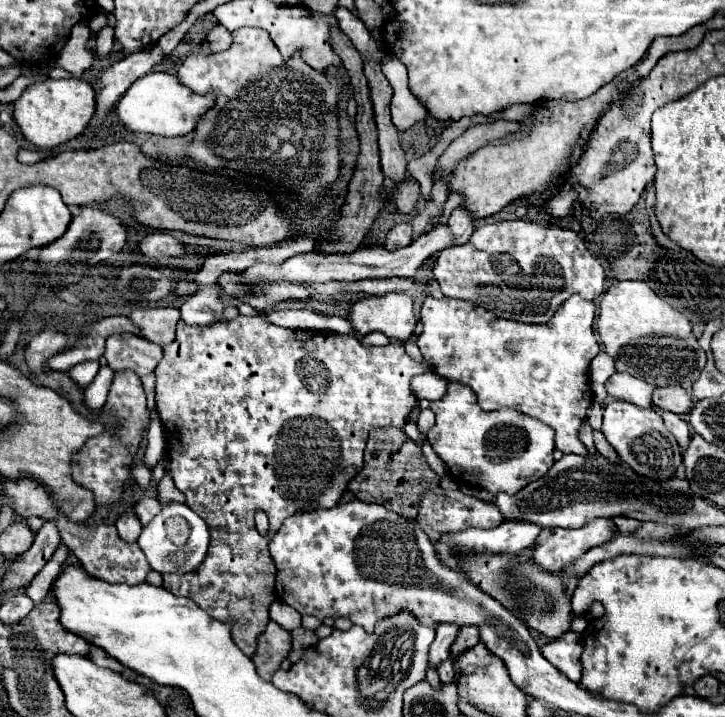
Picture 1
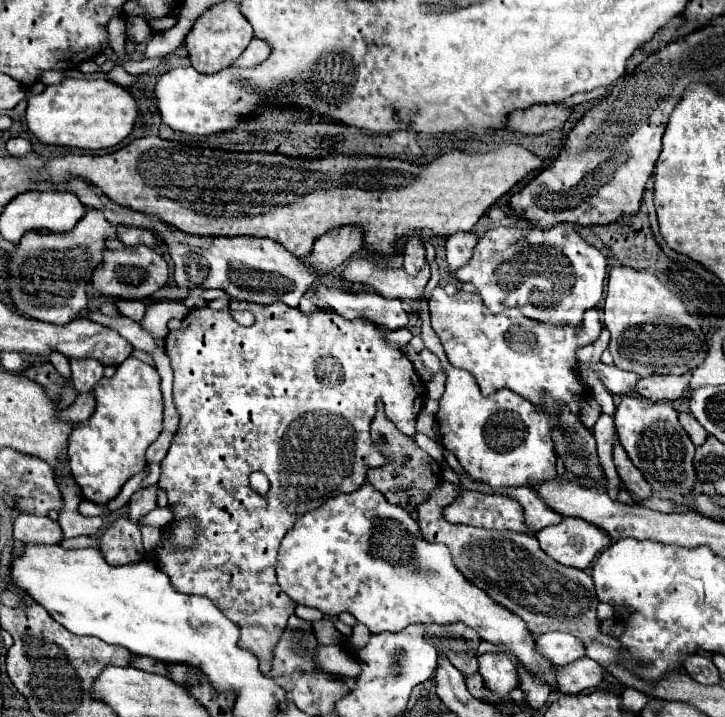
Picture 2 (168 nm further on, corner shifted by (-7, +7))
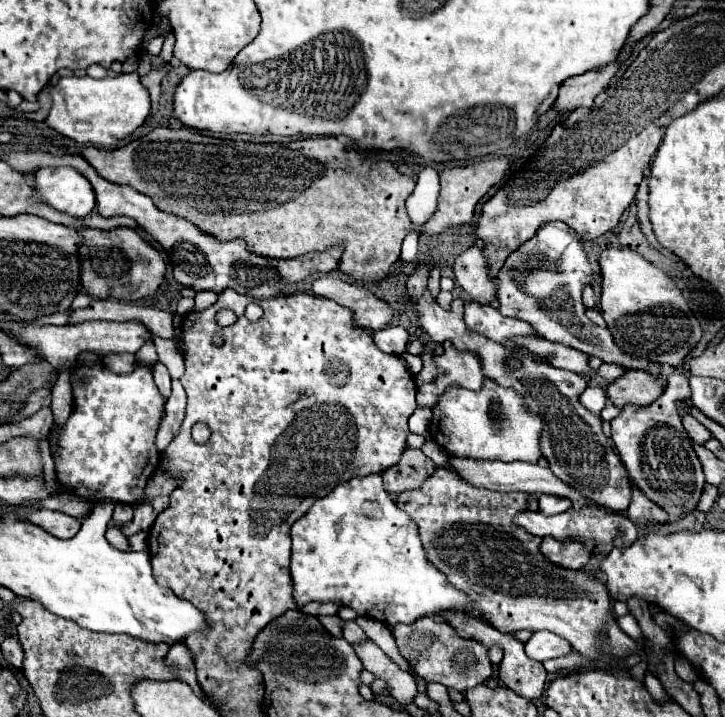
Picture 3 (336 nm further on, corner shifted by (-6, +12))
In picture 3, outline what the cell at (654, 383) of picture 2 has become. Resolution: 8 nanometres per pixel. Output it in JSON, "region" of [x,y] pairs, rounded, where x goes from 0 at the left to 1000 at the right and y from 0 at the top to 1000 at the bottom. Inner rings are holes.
{"region":[[[866,516],[861,519],[861,524],[839,536],[836,550],[852,569],[858,569],[861,563],[894,566],[910,555],[916,541],[919,541],[916,527],[897,524],[894,519],[886,519],[886,516],[880,519]]]}

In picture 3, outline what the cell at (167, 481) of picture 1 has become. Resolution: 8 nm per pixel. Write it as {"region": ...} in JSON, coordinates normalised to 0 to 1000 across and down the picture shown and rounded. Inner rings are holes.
{"region":[[[193,700],[193,703],[185,703],[182,709],[185,709],[185,722],[168,734],[171,748],[201,742],[218,722],[218,714],[210,709],[207,700]]]}

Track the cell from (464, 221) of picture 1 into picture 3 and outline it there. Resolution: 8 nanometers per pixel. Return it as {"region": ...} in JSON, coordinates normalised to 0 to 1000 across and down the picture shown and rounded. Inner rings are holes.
{"region":[[[654,340],[626,360],[623,379],[629,393],[662,424],[673,424],[684,416],[684,399],[670,377],[670,363],[665,349]]]}

